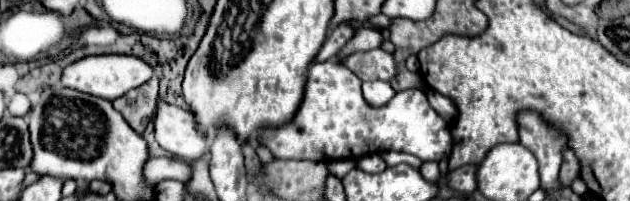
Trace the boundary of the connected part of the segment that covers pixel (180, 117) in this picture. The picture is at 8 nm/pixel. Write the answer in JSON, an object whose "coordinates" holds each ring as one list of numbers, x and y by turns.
{"coordinates":[[159,99,155,111,155,141,173,157,199,159,205,151,205,135,197,131,193,113]]}

